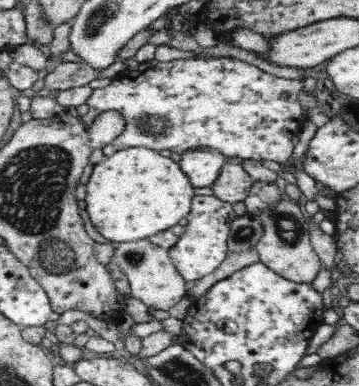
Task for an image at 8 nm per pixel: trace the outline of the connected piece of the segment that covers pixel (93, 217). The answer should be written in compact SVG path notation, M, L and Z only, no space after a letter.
M133 147L117 150L110 156L103 156L93 168L93 172L87 182L85 194L85 211L89 221L106 241L114 245L125 241L139 241L148 239L164 229L177 225L179 219L187 217L193 195L193 186L185 173L181 172L180 165L169 157L163 157L157 151L144 147Z

